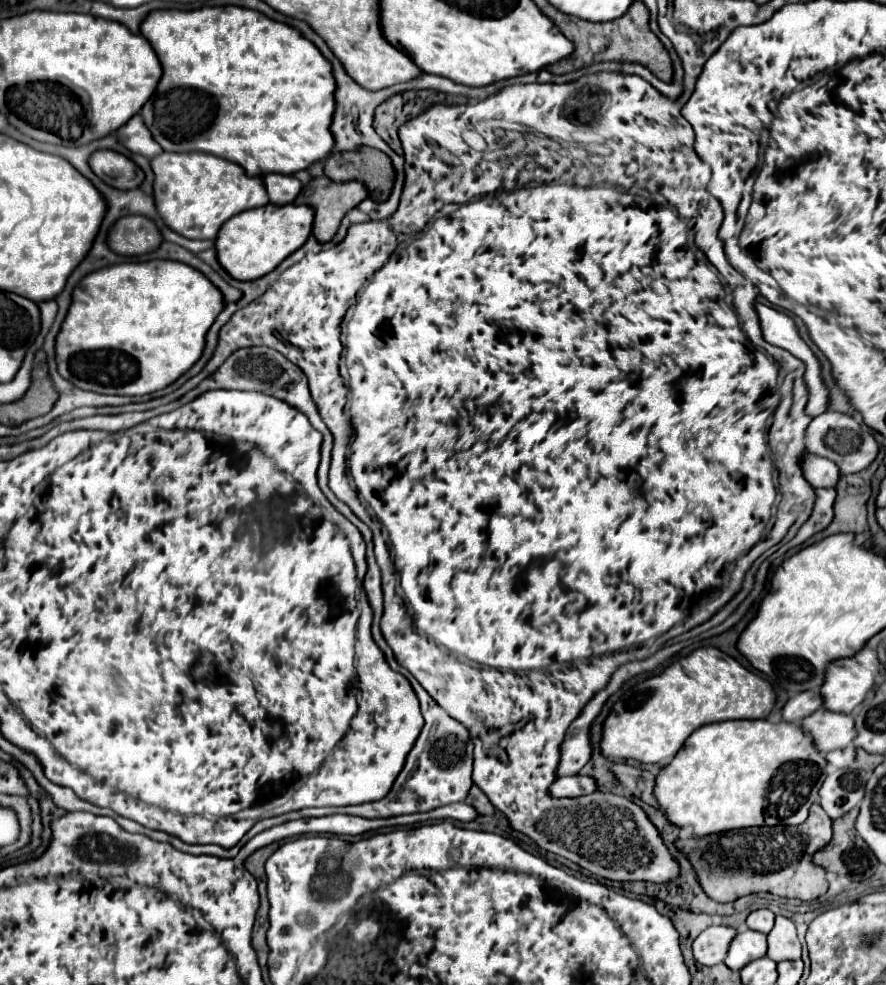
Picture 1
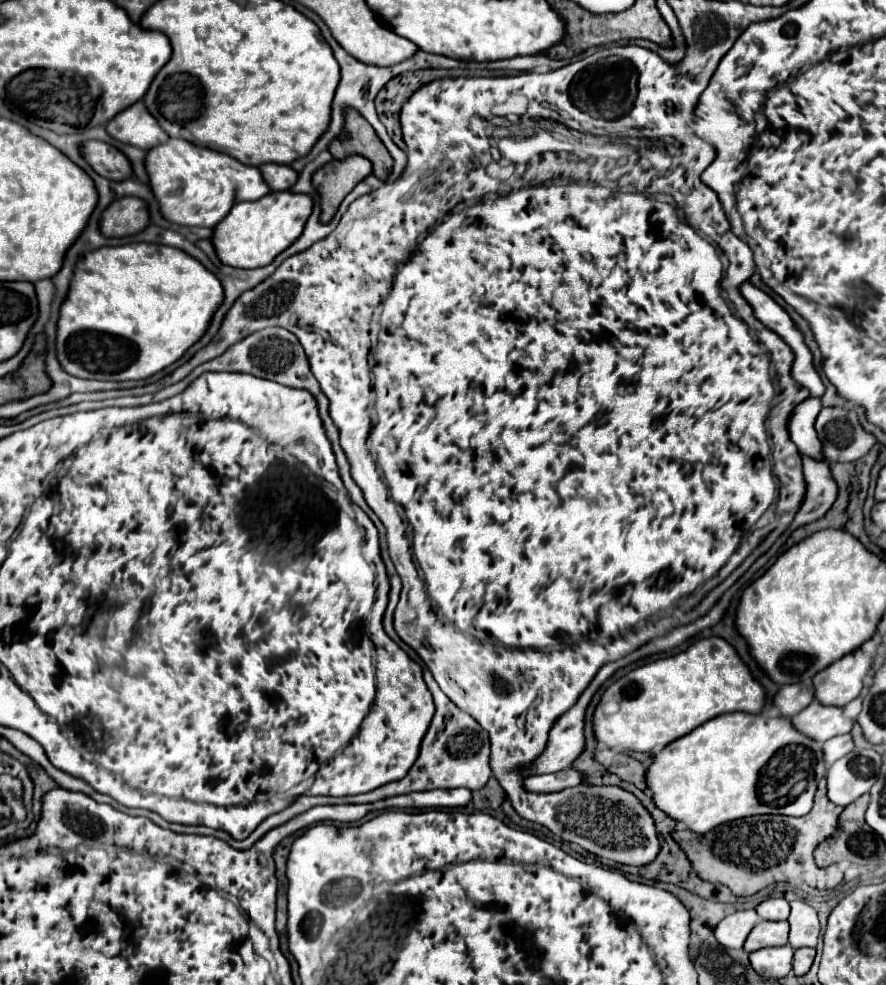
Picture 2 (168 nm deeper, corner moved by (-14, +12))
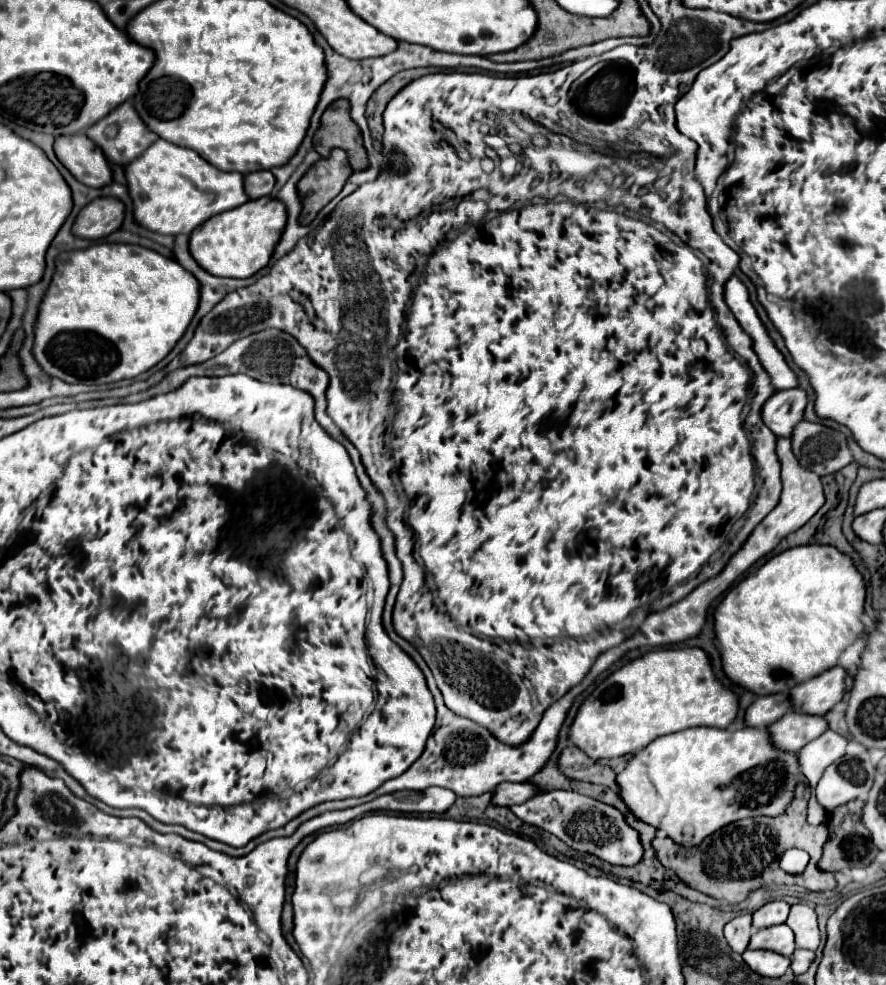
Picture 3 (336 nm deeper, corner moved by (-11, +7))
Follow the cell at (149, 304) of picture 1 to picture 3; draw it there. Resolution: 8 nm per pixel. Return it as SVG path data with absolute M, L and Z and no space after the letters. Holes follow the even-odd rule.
M95 244L89 246L85 250L73 250L73 252L61 252L57 256L55 262L57 270L53 274L53 280L47 288L47 296L43 298L43 304L39 306L39 320L35 326L35 358L39 360L41 368L49 374L55 376L63 382L81 382L81 384L109 384L109 382L119 382L119 380L129 380L135 378L143 372L147 372L149 368L153 368L155 364L159 364L173 348L175 344L185 336L197 308L199 308L199 292L201 292L201 284L199 280L195 280L195 276L191 276L191 272L185 272L185 268L173 260L167 258L155 250L137 246L137 244Z

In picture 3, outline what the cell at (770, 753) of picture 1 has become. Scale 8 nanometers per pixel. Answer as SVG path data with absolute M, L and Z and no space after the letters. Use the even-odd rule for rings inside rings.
M689 728L677 734L667 734L653 740L647 748L635 754L629 766L617 774L621 798L631 812L643 822L665 830L681 846L699 846L715 830L753 816L781 816L799 784L807 784L799 768L797 752L783 752L771 744L767 730L741 728L741 730L719 730L719 728Z

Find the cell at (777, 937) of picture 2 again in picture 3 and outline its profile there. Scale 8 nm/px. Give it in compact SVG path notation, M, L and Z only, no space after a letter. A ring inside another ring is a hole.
M787 924L757 930L757 932L751 936L749 948L751 948L751 950L773 950L773 952L777 952L777 954L791 956L793 950L795 950L793 930L791 930Z

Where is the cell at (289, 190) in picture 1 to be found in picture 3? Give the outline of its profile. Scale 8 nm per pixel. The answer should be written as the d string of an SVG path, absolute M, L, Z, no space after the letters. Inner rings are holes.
M251 172L245 176L245 192L249 198L269 196L275 186L275 176L271 172Z

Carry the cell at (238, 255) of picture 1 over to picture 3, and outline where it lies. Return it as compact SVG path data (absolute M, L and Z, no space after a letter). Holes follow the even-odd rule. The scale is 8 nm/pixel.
M263 196L257 200L249 200L239 208L213 216L211 220L207 220L207 224L203 224L203 228L197 228L191 234L189 248L195 260L199 260L201 268L207 268L207 272L211 272L213 276L227 278L249 278L261 268L265 268L287 226L285 204L281 200L271 200L277 198Z

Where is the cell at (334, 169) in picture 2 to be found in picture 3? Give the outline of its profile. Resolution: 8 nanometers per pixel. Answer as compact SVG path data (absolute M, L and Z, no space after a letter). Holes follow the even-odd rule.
M339 148L333 150L327 160L321 158L315 166L325 166L327 174L325 176L305 176L303 190L299 182L299 192L303 196L303 216L301 216L303 226L309 226L315 220L319 210L341 192L347 178L353 174L347 154Z

